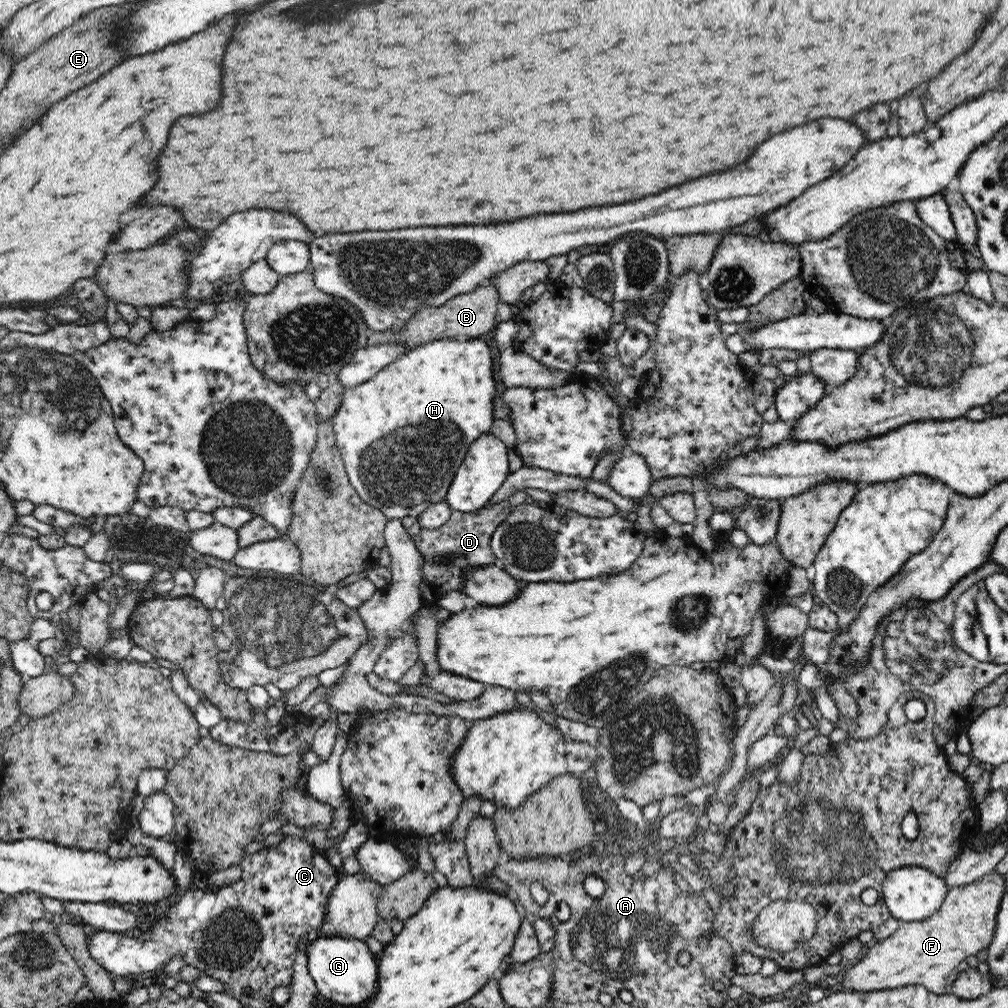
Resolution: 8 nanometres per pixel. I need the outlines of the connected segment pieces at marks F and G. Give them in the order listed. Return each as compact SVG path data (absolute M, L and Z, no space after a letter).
M993 871L972 884L948 889L941 907L928 918L913 923L899 921L891 936L874 940L846 967L843 988L859 993L910 984L924 986L937 995L946 994L945 982L958 964L990 946L997 927L1003 880L1003 875Z
M319 935L306 944L307 969L324 1000L336 1005L358 1004L377 989L376 958L363 940Z

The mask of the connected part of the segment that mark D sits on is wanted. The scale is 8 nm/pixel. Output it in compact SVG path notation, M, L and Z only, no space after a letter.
M506 500L494 506L486 506L478 514L454 510L440 528L420 530L414 535L414 542L424 555L422 600L434 600L450 590L461 590L461 572L468 565L496 564L495 554L491 549L491 536L511 511L512 507Z

